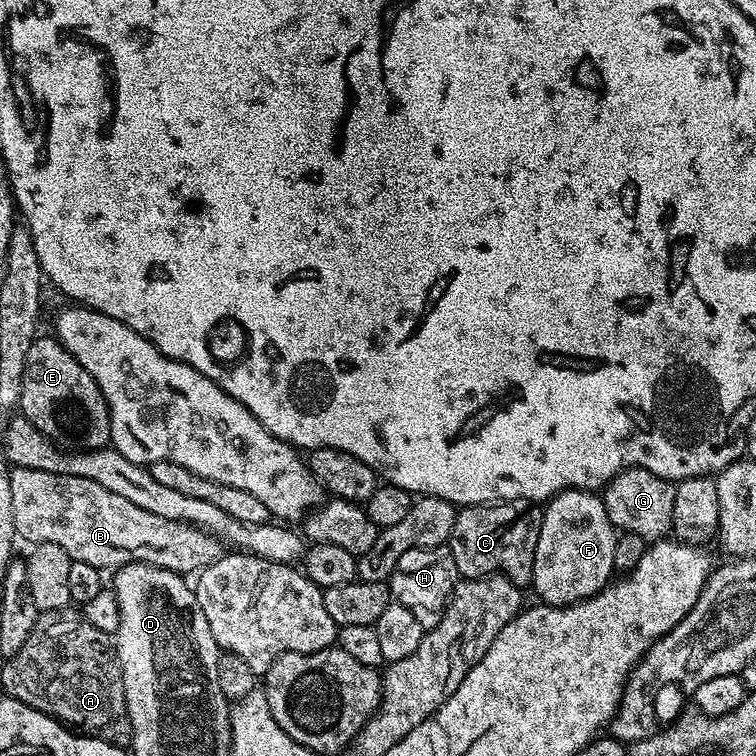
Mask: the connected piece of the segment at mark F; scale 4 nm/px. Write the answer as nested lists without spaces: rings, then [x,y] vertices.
[[[570,488],[560,492],[543,505],[542,530],[534,550],[531,591],[540,595],[545,604],[563,606],[577,604],[598,594],[617,571],[614,550],[618,539],[606,514],[603,499],[596,492]]]

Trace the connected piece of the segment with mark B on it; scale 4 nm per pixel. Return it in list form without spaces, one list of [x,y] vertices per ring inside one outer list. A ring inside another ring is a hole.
[[[13,467],[10,472],[10,498],[12,499],[12,526],[17,537],[29,540],[29,545],[53,544],[62,546],[70,558],[78,562],[90,562],[90,566],[101,570],[115,570],[124,564],[149,564],[181,574],[199,573],[207,564],[213,564],[222,554],[221,541],[196,528],[170,518],[158,518],[126,502],[119,494],[110,494],[106,486],[90,482],[90,478],[78,478],[66,474],[50,474],[46,470],[30,470]]]

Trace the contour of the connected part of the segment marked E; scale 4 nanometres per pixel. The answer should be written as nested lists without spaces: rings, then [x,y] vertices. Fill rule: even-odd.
[[[48,336],[37,338],[26,354],[19,411],[42,435],[65,450],[93,452],[109,447],[112,423],[108,403],[98,382],[76,361],[74,354],[66,350],[66,346]]]

